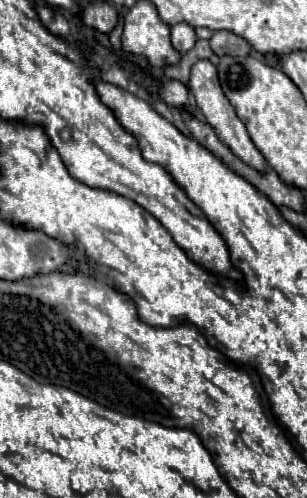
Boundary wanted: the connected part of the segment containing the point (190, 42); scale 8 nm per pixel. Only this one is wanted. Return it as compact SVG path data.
M178 23L170 27L170 39L172 39L172 47L184 55L186 51L190 51L196 43L196 33L192 27L188 27L186 23Z

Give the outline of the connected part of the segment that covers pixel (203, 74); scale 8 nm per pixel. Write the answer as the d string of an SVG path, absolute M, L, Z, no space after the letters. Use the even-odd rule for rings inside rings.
M202 59L202 61L194 63L194 67L192 67L192 71L190 71L190 89L192 89L192 95L194 95L194 99L196 99L198 109L202 111L204 119L212 125L212 129L214 129L216 135L218 135L218 139L220 139L224 145L228 145L230 151L232 151L234 155L238 155L244 163L248 163L248 165L254 167L256 171L260 171L260 167L264 167L264 171L266 171L266 161L264 161L264 157L262 157L260 151L254 147L252 139L250 139L248 133L246 133L244 123L236 117L234 107L228 103L226 95L222 93L220 83L218 83L218 75L216 75L216 67L214 67L208 59Z

